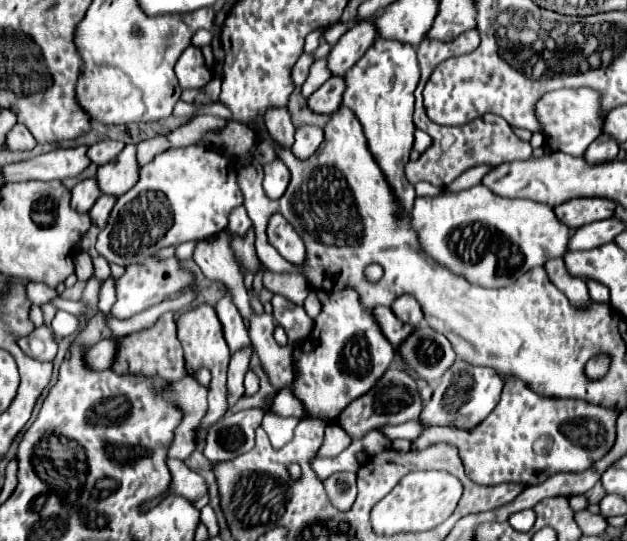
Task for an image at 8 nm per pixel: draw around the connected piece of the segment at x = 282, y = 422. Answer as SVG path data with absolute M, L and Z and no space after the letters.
M269 411L265 415L265 419L263 419L263 429L269 435L273 447L291 441L295 425L297 425L295 417L277 417L277 415L269 413Z

